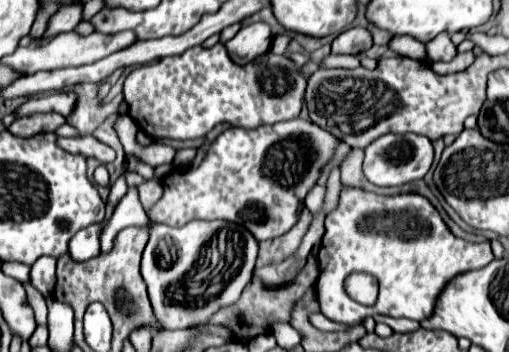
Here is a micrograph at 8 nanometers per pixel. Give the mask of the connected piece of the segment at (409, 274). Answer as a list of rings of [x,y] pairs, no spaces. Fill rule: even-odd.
[[[343,188],[341,200],[335,212],[327,214],[325,218],[325,236],[319,252],[319,266],[321,276],[317,280],[317,298],[321,304],[321,312],[339,324],[357,324],[363,322],[367,316],[385,314],[385,316],[401,316],[411,320],[425,320],[433,314],[435,302],[443,288],[457,276],[469,270],[479,270],[493,260],[491,242],[469,244],[461,238],[455,238],[435,206],[419,194],[399,194],[399,196],[377,196],[371,192],[363,192],[357,188]],[[353,272],[373,274],[379,280],[379,298],[375,306],[363,306],[355,302],[347,290],[345,280]]]

